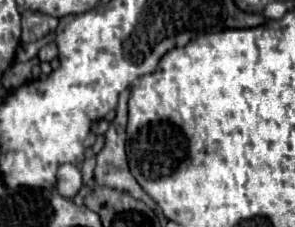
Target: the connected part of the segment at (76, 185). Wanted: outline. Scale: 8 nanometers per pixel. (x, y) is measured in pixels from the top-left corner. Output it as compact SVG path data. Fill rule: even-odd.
M62 165L58 169L58 183L56 183L56 189L62 197L68 197L72 199L82 187L82 175L80 175L80 169L76 165Z

